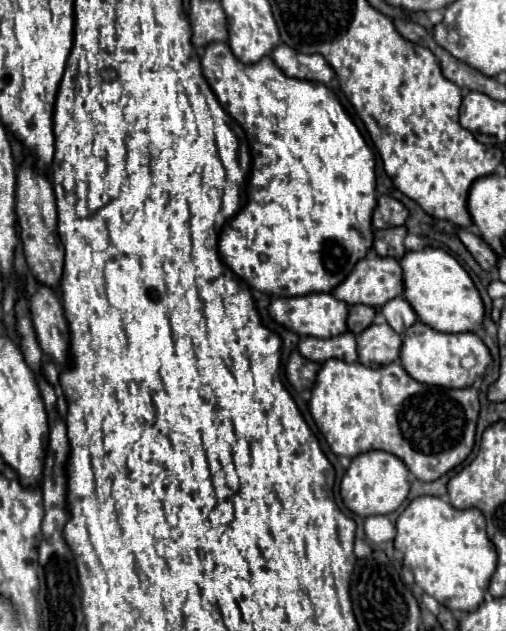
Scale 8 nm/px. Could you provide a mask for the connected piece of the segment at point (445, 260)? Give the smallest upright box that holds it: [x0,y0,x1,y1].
[400,248,484,332]

